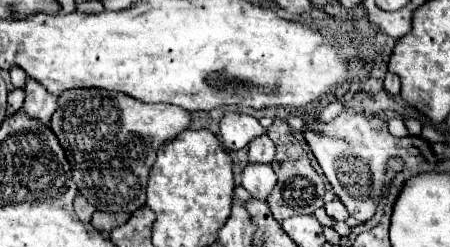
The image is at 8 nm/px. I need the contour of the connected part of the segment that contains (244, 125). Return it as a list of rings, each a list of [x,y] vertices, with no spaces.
[[[226,111],[220,119],[220,141],[226,151],[238,151],[246,147],[248,141],[252,141],[252,137],[258,137],[260,133],[264,133],[264,129],[252,115]]]

